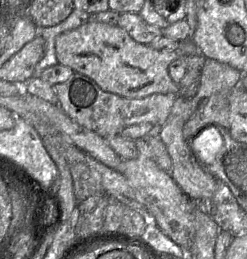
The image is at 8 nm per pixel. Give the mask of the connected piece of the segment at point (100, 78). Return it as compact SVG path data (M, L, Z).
M88 17L78 28L59 34L55 39L55 50L59 64L91 78L102 90L122 98L139 99L152 94L178 94L178 85L169 76L168 67L172 61L181 57L181 53L178 50L158 51L149 45L138 43L118 25L96 22Z

